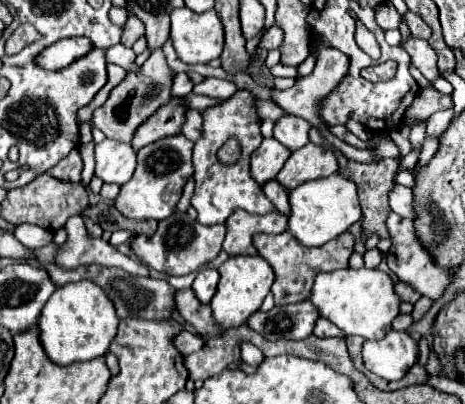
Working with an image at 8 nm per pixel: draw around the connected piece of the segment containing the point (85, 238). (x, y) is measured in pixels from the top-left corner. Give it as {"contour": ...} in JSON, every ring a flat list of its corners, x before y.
{"contour":[[72,216,64,228,68,232,68,238,62,246,58,246,58,252,52,260,56,266,64,270,74,270,78,266,98,264,122,268,132,276,148,276,148,268,142,262,122,254,104,238,92,238,84,226,82,216]]}

